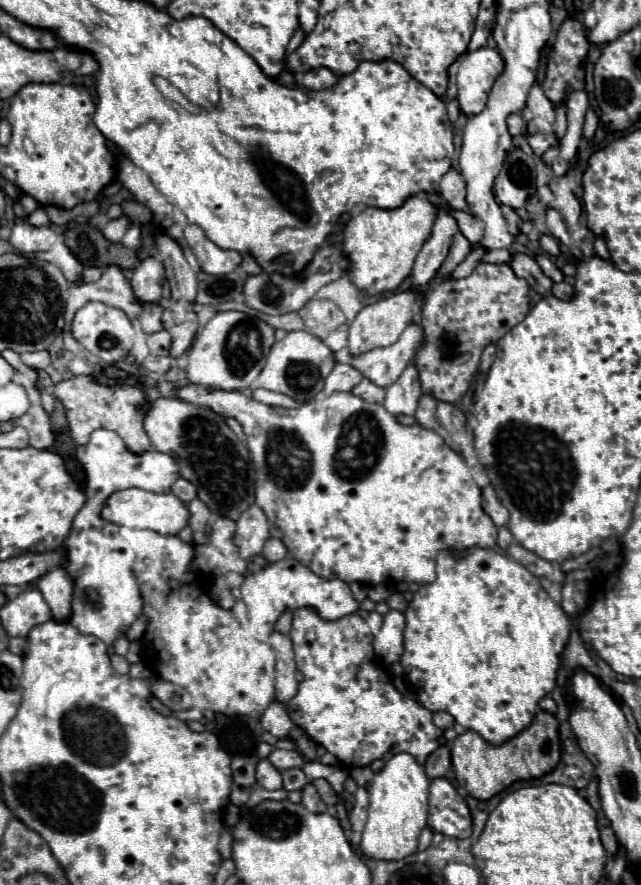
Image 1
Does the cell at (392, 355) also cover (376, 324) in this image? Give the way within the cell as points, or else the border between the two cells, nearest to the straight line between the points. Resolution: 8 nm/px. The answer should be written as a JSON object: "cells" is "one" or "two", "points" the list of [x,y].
{"cells":"two","points":[[349,336],[349,350],[353,356],[359,356],[359,354],[367,353],[375,348],[392,346],[400,337]]}

